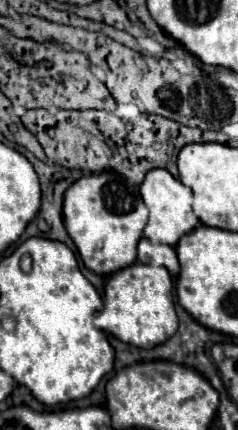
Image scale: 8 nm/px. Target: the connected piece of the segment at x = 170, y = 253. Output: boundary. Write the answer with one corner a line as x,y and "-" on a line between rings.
142,238
138,244
138,262
148,266
164,266
172,276
180,272
180,264
176,260
174,248
166,244
152,244
146,238

